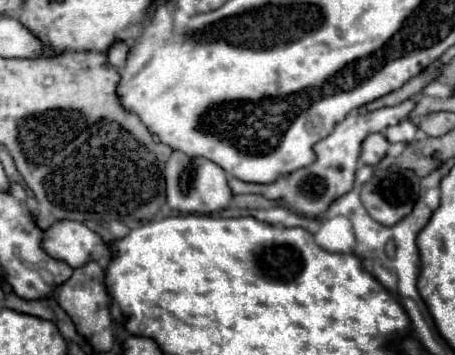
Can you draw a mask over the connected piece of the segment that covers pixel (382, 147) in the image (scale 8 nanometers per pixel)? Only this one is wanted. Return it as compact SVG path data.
M373 133L363 141L361 147L361 161L367 165L377 165L389 151L391 143L381 133Z

